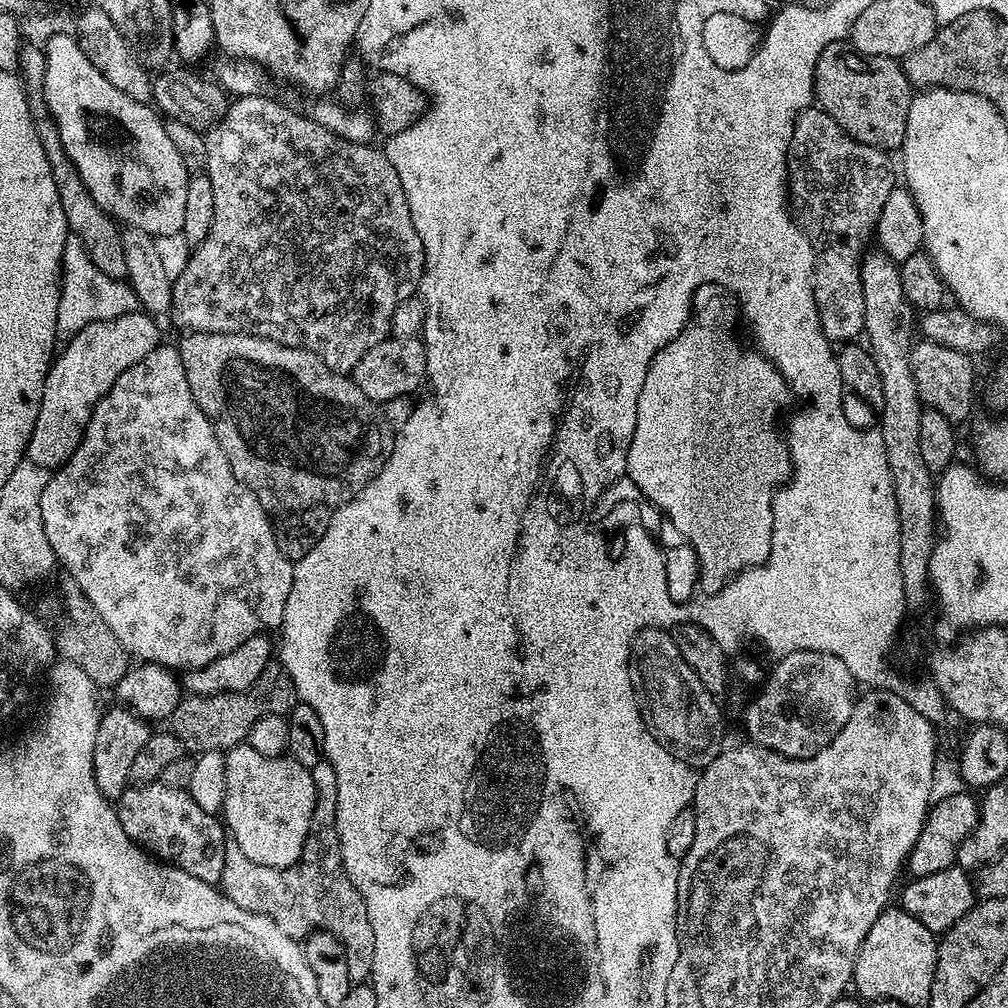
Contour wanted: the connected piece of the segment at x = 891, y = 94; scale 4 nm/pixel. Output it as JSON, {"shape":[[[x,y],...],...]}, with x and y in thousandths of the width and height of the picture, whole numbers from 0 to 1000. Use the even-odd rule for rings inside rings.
{"shape":[[[840,43],[824,44],[812,54],[806,86],[809,102],[823,113],[843,137],[878,149],[891,149],[897,144],[907,88],[892,59],[884,56],[858,59]]]}

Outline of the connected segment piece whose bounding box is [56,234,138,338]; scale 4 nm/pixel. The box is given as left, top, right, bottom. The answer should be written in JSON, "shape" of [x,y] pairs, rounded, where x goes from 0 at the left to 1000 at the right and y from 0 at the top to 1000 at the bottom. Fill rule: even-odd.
{"shape":[[[68,232],[63,245],[63,265],[60,275],[57,330],[61,334],[69,335],[86,321],[124,313],[127,310],[136,309],[136,306],[135,292],[131,285],[123,278],[114,278],[101,272],[101,268],[97,268],[97,264],[93,264],[93,260],[85,252],[78,236]]]}

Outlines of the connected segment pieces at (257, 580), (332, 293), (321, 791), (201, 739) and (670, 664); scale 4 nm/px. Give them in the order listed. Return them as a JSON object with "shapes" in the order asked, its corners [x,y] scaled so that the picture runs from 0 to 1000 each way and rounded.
{"shapes":[[[[175,343],[149,347],[145,355],[133,359],[129,367],[119,372],[117,379],[109,383],[107,390],[91,408],[87,425],[73,450],[49,471],[46,486],[42,488],[42,518],[59,563],[63,563],[71,570],[75,578],[72,580],[87,594],[89,601],[97,605],[101,617],[109,621],[109,629],[117,633],[128,652],[139,657],[160,659],[170,665],[199,663],[220,653],[220,649],[228,649],[228,645],[240,641],[244,633],[257,631],[263,625],[277,624],[282,615],[284,597],[288,593],[292,560],[282,553],[280,546],[276,546],[274,524],[266,516],[269,516],[268,510],[260,498],[256,498],[253,490],[232,474],[232,466],[228,466],[228,458],[212,431],[212,423],[204,411],[200,411],[196,399],[192,399],[192,391],[188,391],[188,379],[185,379],[185,367],[181,363],[179,346]]],[[[266,93],[256,95],[235,95],[229,100],[224,109],[224,113],[218,119],[218,122],[211,125],[204,133],[206,140],[206,165],[204,173],[210,182],[212,188],[212,220],[208,224],[208,230],[204,236],[195,241],[195,246],[188,256],[183,267],[180,268],[178,274],[172,277],[171,284],[171,309],[169,317],[183,329],[202,329],[202,330],[240,330],[242,333],[259,333],[265,337],[271,337],[277,341],[283,341],[289,345],[303,345],[305,349],[311,349],[315,355],[319,355],[323,359],[323,363],[327,363],[327,367],[348,370],[351,363],[355,363],[355,359],[359,355],[359,351],[363,351],[367,347],[371,347],[371,343],[375,343],[380,337],[386,336],[389,328],[389,316],[391,315],[391,308],[395,308],[395,304],[399,300],[410,297],[414,293],[417,277],[421,271],[421,245],[419,238],[415,236],[415,228],[411,228],[411,220],[407,216],[407,204],[403,200],[403,188],[399,188],[399,181],[395,181],[395,169],[391,169],[391,165],[387,165],[387,161],[383,157],[383,153],[376,146],[369,147],[368,142],[352,143],[346,139],[340,139],[335,133],[331,133],[327,129],[323,129],[323,125],[319,125],[315,121],[310,119],[309,114],[293,111],[290,107],[285,107],[282,103],[277,103],[274,99],[269,99]]],[[[324,752],[317,754],[308,764],[312,772],[313,799],[310,815],[313,820],[306,826],[298,852],[289,861],[269,861],[256,859],[256,855],[244,851],[240,843],[232,835],[224,839],[224,859],[220,859],[220,871],[217,880],[222,889],[232,895],[232,899],[240,899],[240,903],[248,903],[252,907],[260,907],[296,935],[306,932],[312,925],[323,924],[331,927],[341,939],[345,951],[345,961],[350,974],[361,974],[368,969],[371,958],[371,923],[367,923],[367,907],[363,903],[363,895],[359,887],[347,875],[341,862],[341,852],[337,846],[337,832],[331,820],[333,816],[333,801],[335,800],[335,768],[331,768],[331,760],[327,760]]],[[[277,658],[267,659],[260,672],[260,684],[244,687],[217,687],[215,690],[184,689],[169,712],[169,724],[183,737],[188,747],[225,746],[245,735],[248,720],[264,708],[285,710],[296,697],[294,682],[286,666]]],[[[638,623],[626,637],[623,664],[628,684],[641,702],[643,697],[643,702],[647,705],[645,708],[642,707],[641,714],[653,737],[665,748],[669,748],[669,752],[681,756],[686,762],[697,764],[704,756],[708,756],[708,752],[714,750],[720,738],[718,714],[714,711],[714,702],[709,698],[711,695],[708,690],[693,675],[692,669],[688,669],[688,665],[681,661],[681,653],[677,653],[673,645],[670,630],[657,623]]]]}

